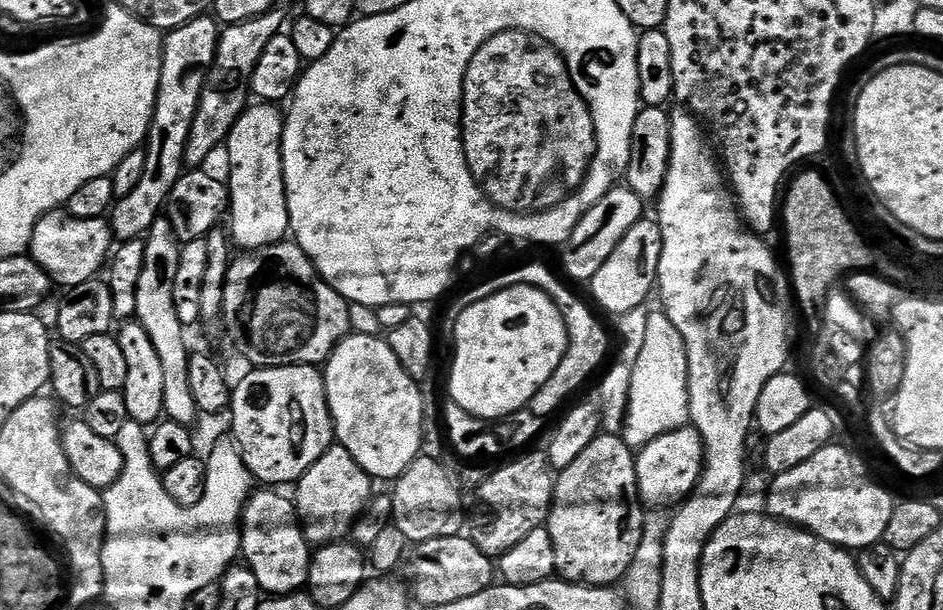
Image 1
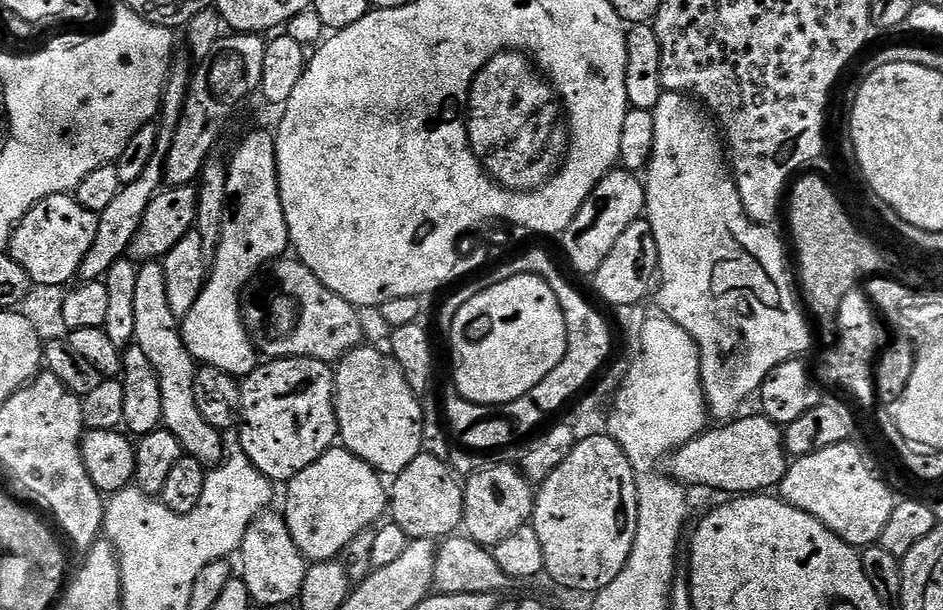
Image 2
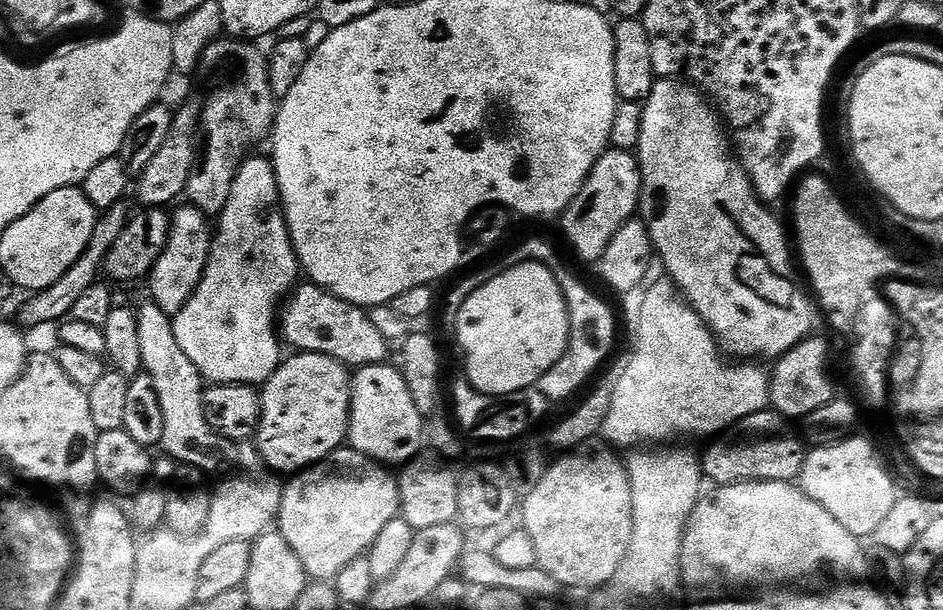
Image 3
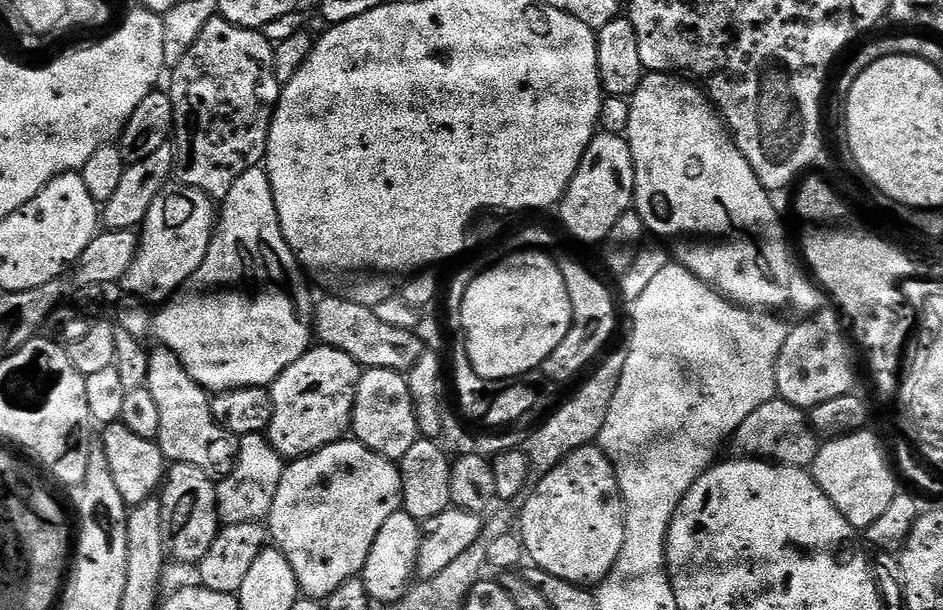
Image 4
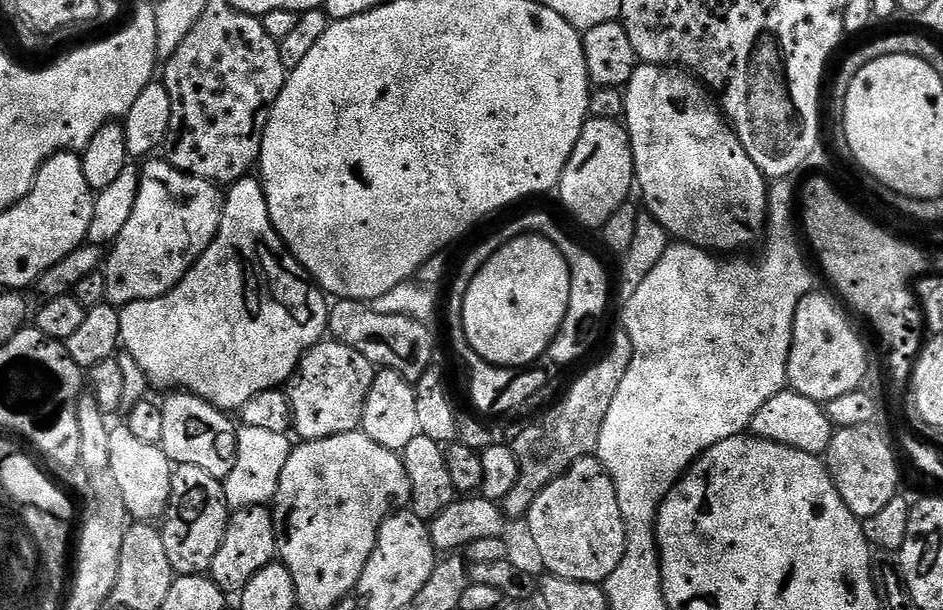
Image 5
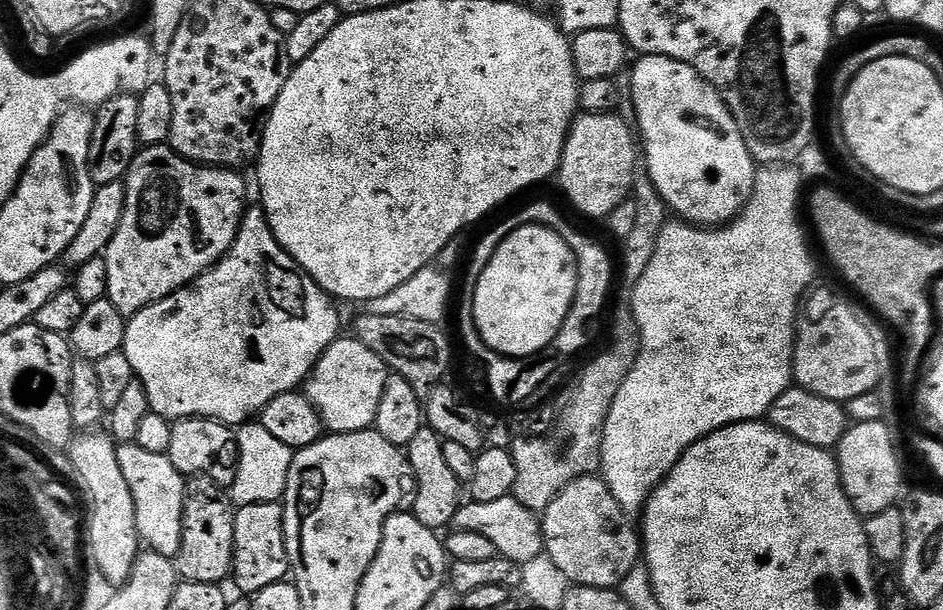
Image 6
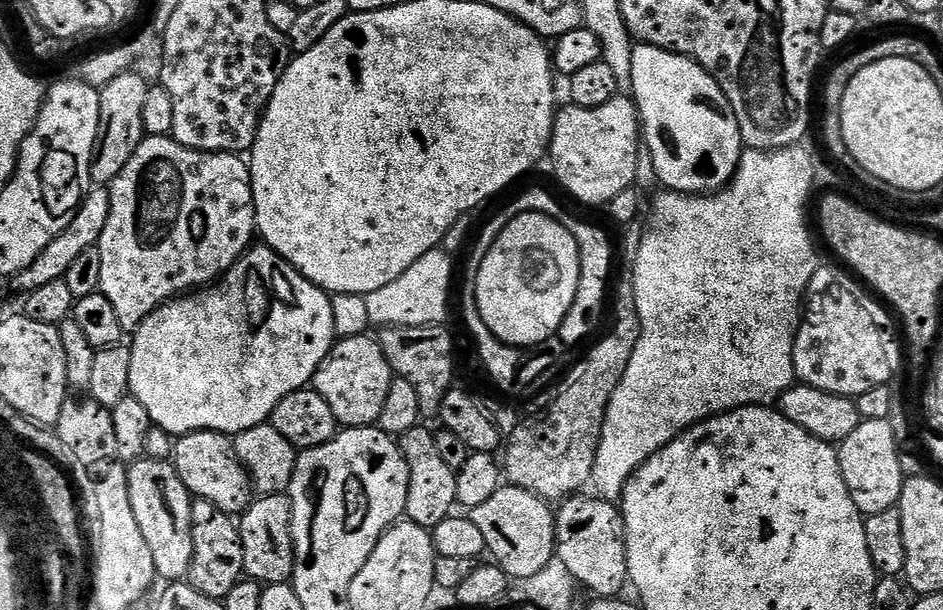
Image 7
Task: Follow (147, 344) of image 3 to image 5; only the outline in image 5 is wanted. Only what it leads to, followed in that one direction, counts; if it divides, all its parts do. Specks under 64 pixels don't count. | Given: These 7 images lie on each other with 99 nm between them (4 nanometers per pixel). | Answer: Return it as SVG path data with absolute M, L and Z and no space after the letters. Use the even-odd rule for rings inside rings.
M176 390L165 396L168 397L162 400L164 432L160 447L166 458L170 458L176 466L202 466L202 470L210 474L221 478L227 476L232 469L232 461L236 458L238 428L237 425L232 425L233 417L190 392Z

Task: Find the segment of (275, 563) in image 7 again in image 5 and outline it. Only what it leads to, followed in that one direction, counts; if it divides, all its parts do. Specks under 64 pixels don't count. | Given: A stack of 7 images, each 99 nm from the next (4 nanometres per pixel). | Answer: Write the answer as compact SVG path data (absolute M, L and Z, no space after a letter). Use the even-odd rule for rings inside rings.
M268 506L237 508L228 517L226 538L218 548L210 573L213 580L226 594L239 594L250 586L254 576L266 570L278 556L278 521Z

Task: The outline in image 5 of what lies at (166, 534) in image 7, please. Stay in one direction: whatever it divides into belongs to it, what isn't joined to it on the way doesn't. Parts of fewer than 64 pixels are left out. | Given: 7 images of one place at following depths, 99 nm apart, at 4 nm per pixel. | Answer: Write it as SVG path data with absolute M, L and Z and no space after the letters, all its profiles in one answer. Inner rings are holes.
M127 426L113 427L110 434L110 470L114 470L114 478L133 521L156 522L163 517L172 493L174 465L159 444L142 442L135 434L130 434Z

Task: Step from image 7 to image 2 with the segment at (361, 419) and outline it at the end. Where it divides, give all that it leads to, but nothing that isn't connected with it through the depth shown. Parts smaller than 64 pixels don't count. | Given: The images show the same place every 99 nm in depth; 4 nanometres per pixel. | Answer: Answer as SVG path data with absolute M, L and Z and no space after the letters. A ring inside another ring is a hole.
M272 358L268 365L257 366L240 384L242 423L239 425L239 451L248 457L255 468L273 482L287 482L306 470L323 452L338 440L336 427L336 378L331 363L322 360Z

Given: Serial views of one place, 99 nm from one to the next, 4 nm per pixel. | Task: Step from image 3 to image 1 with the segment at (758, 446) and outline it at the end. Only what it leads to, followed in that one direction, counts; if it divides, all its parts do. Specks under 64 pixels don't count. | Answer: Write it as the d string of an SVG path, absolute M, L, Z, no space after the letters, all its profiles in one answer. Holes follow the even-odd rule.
M692 430L667 432L654 438L635 453L636 481L640 499L645 505L660 504L663 500L683 501L696 491L704 470L704 445Z

